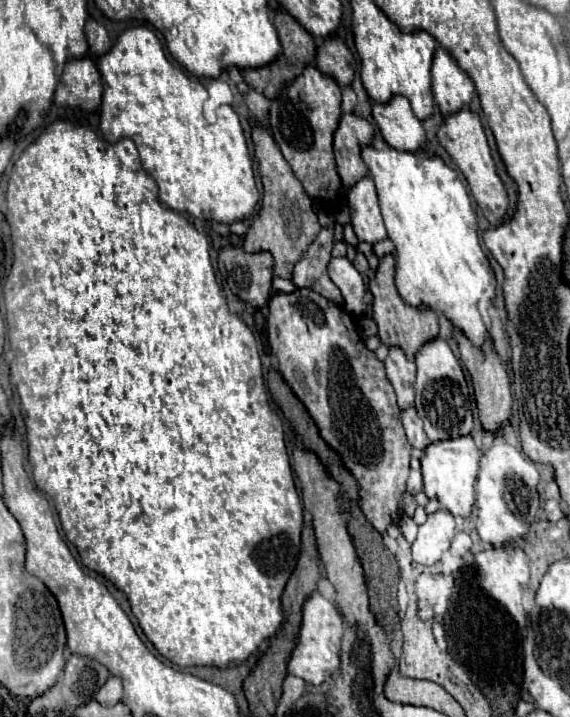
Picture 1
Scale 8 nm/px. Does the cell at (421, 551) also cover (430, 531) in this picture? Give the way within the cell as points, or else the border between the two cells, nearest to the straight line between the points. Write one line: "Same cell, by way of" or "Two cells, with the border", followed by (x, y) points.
Same cell, by way of (430, 543)

